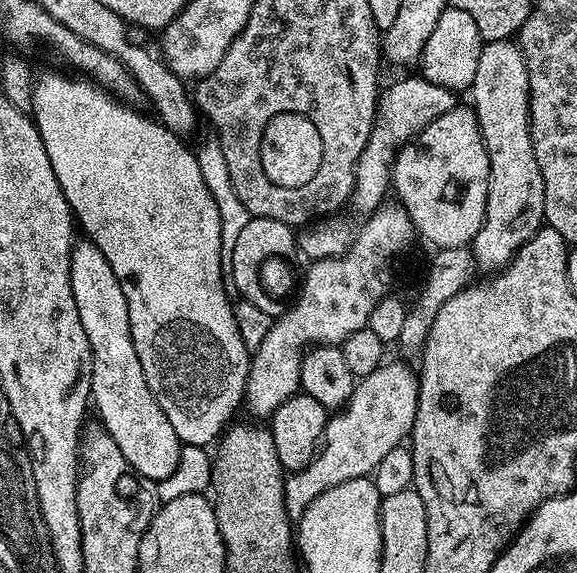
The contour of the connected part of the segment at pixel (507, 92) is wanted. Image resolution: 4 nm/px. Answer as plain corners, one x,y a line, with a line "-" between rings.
516,41
485,42
471,87
471,109
477,116
481,139
489,157
489,187
485,219
472,240
471,251
478,271
500,272
519,248
539,232
545,222
545,189
529,127
529,77
527,64

